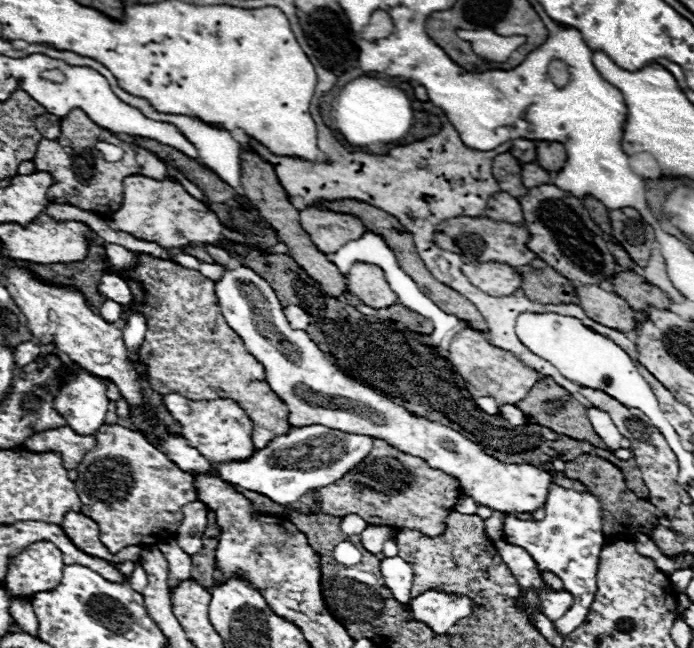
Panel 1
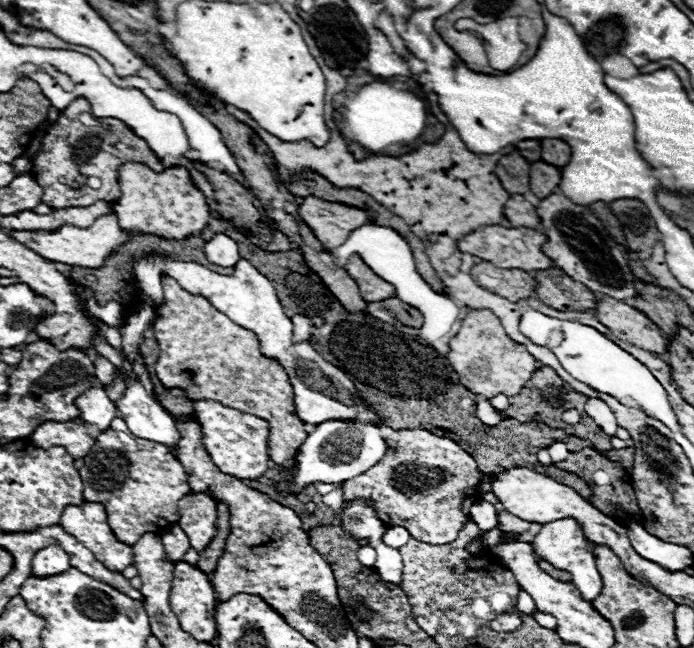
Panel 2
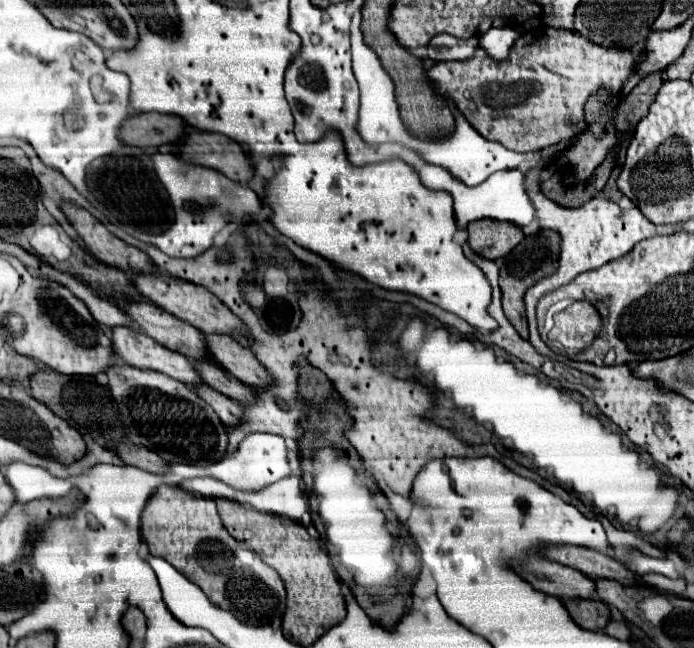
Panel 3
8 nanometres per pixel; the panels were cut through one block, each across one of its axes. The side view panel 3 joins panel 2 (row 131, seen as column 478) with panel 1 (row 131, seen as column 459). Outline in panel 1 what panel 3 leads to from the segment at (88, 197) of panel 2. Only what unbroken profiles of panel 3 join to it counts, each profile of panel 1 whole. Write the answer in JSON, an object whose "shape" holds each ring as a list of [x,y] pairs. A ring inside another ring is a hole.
{"shape":[[[72,110],[68,118],[60,120],[60,136],[56,140],[46,140],[38,144],[34,164],[36,170],[46,170],[52,174],[54,184],[48,190],[48,200],[56,204],[70,204],[80,210],[94,210],[100,216],[112,216],[122,206],[122,182],[126,176],[148,176],[154,180],[166,180],[166,164],[156,154],[132,144],[132,142],[120,142],[110,130],[100,130],[100,134],[108,140],[114,138],[114,144],[120,144],[124,148],[124,158],[118,162],[106,162],[104,156],[94,148],[94,122],[82,112]]]}

